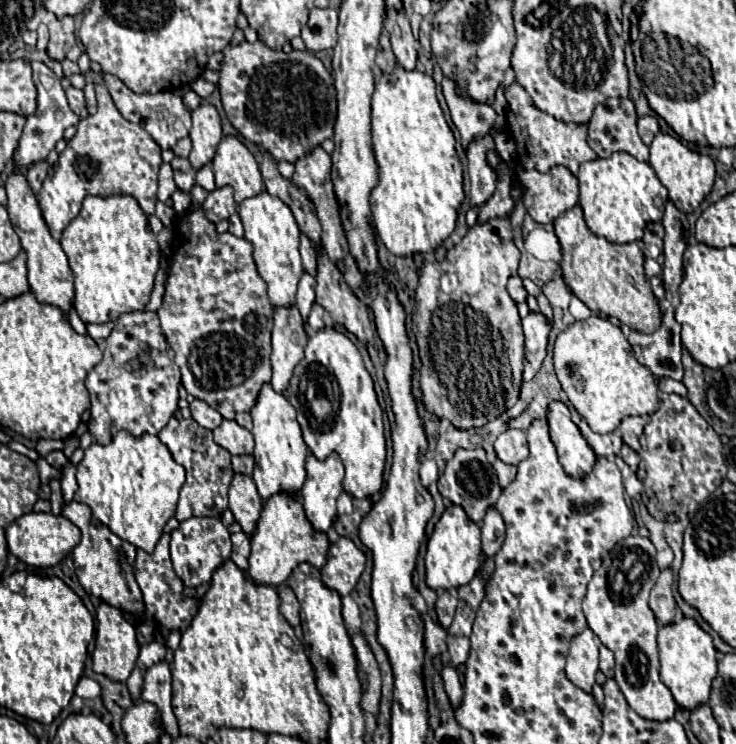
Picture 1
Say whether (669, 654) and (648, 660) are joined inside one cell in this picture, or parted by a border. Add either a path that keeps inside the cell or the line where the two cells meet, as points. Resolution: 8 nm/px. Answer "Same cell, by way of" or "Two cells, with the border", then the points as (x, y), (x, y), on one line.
Two cells, with the border (659, 626), (657, 647), (659, 652), (660, 680), (672, 693), (679, 709)

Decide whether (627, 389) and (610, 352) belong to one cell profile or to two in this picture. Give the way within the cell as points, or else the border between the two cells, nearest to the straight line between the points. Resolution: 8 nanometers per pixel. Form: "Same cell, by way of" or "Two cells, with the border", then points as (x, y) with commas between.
Same cell, by way of (613, 369)

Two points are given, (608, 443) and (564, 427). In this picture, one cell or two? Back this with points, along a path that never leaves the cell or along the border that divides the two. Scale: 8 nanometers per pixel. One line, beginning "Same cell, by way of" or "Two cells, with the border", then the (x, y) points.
Two cells, with the border (578, 426), (586, 442), (588, 442), (592, 450), (599, 457)

